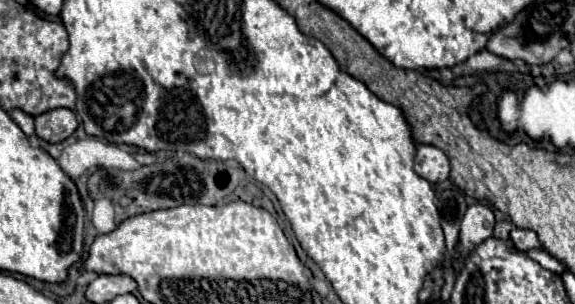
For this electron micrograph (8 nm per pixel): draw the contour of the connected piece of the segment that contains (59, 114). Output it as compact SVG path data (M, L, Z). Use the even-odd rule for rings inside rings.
M51 109L35 117L35 131L49 143L65 141L77 129L77 117L71 109Z

